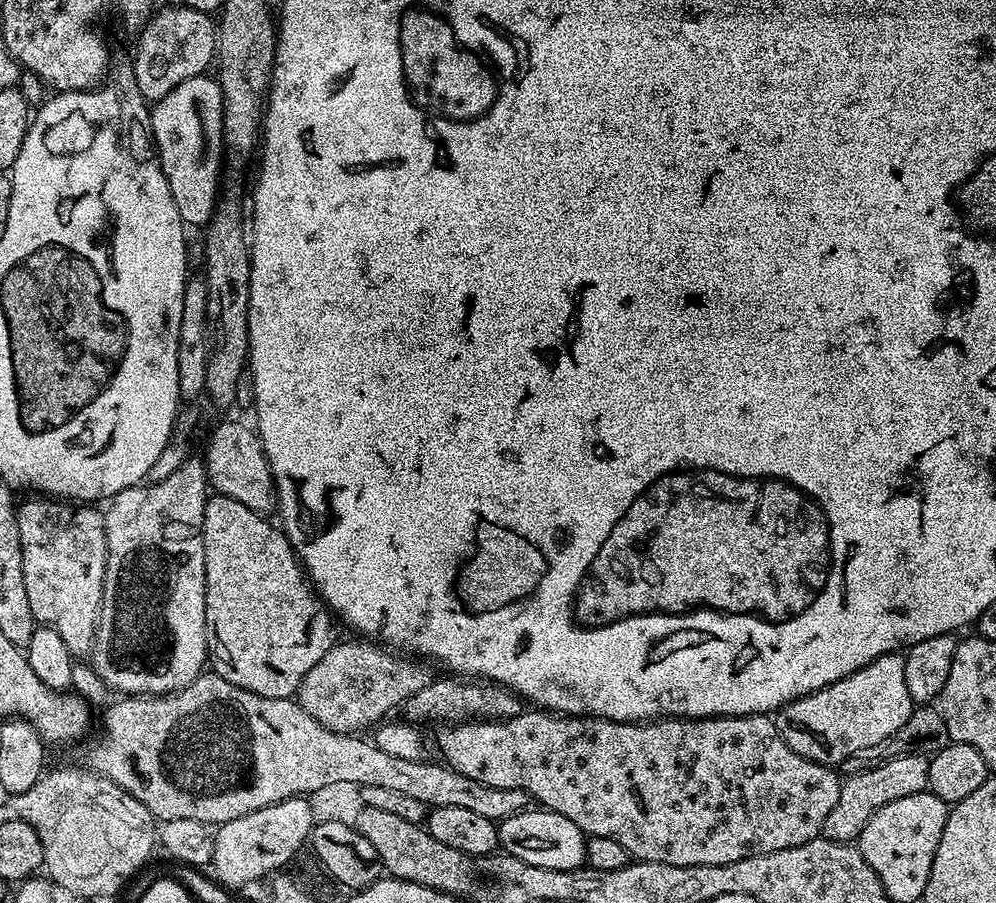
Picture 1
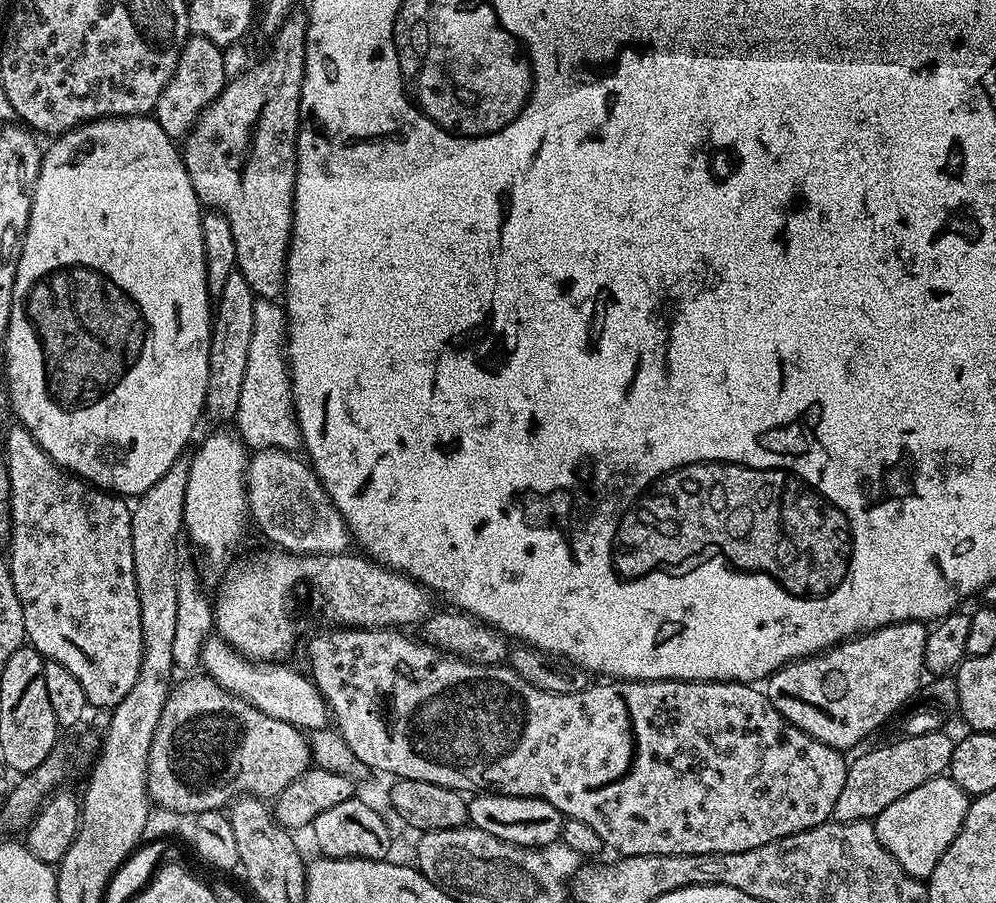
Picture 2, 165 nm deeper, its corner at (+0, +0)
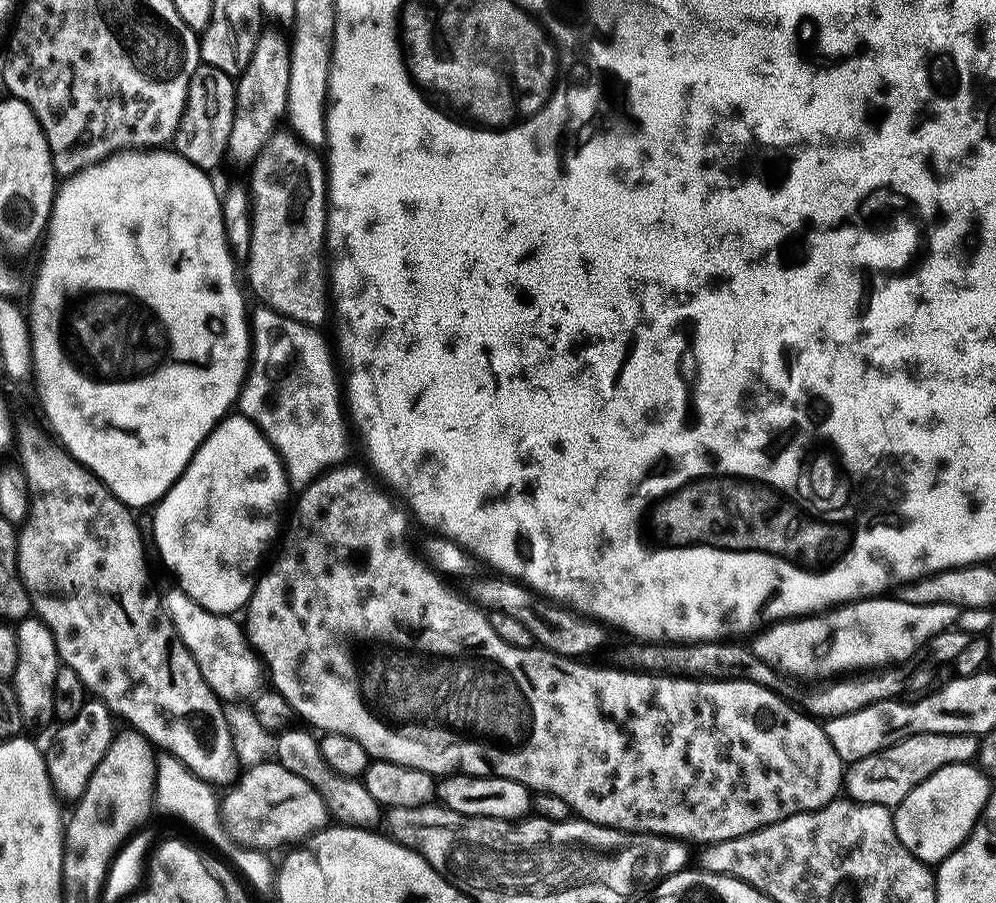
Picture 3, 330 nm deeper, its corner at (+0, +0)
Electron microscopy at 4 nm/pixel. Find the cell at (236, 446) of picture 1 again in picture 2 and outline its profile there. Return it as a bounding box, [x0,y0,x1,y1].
[245,448,352,555]

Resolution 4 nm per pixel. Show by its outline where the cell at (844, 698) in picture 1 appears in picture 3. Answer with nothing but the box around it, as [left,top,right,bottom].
[750,598,960,682]

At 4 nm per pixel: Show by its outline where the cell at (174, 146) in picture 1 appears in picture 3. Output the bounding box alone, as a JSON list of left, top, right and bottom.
[246,130,330,326]

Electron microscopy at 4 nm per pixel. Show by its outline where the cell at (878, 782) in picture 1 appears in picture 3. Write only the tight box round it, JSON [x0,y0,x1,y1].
[843,734,980,809]

